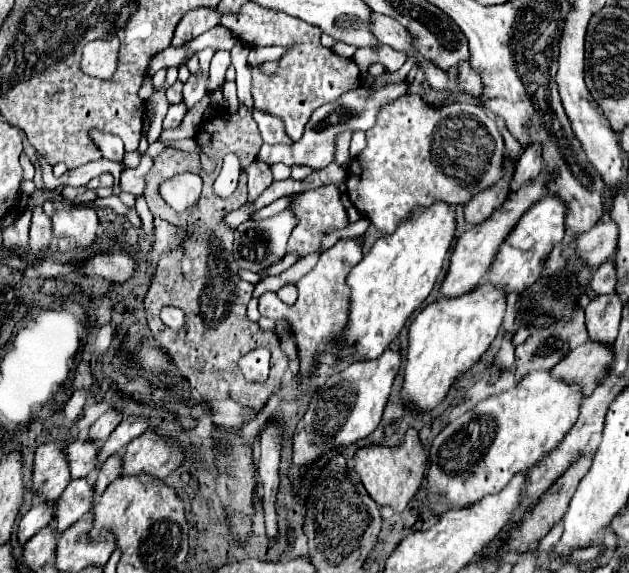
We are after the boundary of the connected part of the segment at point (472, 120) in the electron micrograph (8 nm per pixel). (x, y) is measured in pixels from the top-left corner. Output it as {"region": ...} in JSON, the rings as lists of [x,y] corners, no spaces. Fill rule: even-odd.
{"region":[[[407,94],[387,104],[373,128],[367,132],[367,148],[353,160],[347,176],[347,192],[353,206],[383,234],[391,234],[415,208],[427,208],[441,200],[445,204],[467,204],[477,192],[491,188],[501,180],[505,158],[503,136],[483,108],[475,104],[449,104],[433,110],[421,96]]]}

